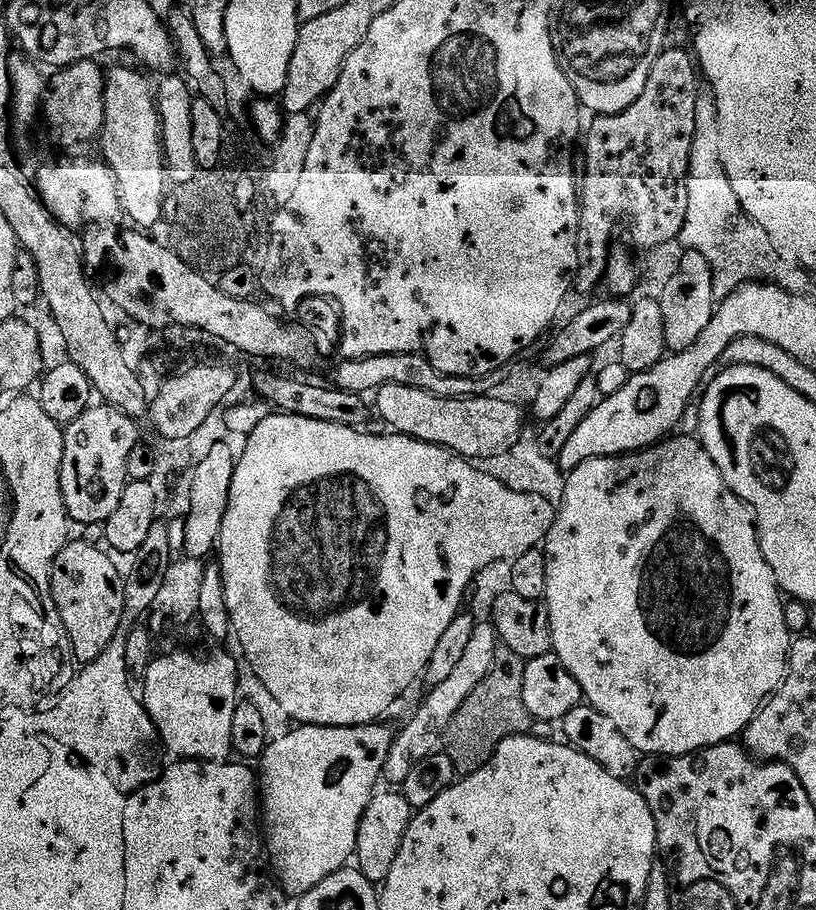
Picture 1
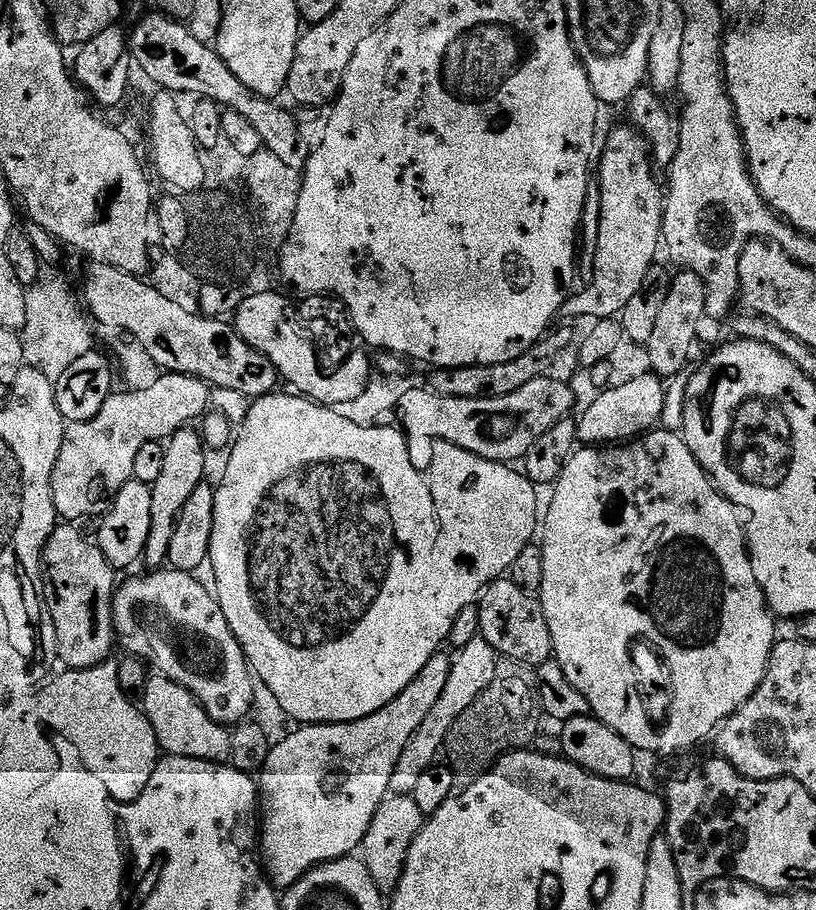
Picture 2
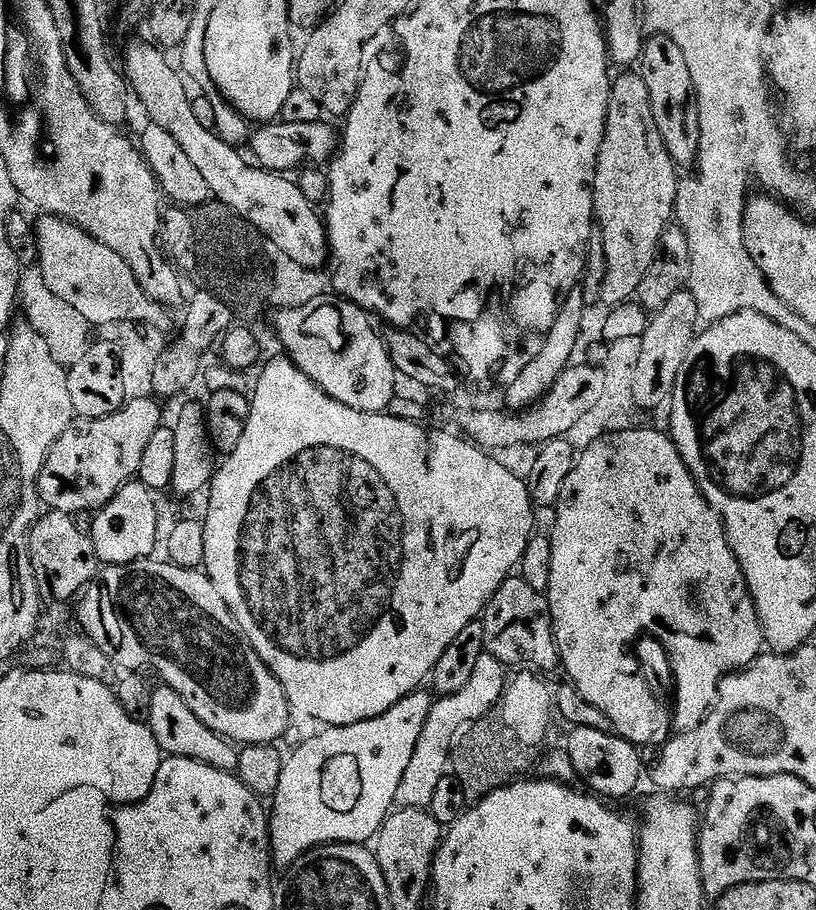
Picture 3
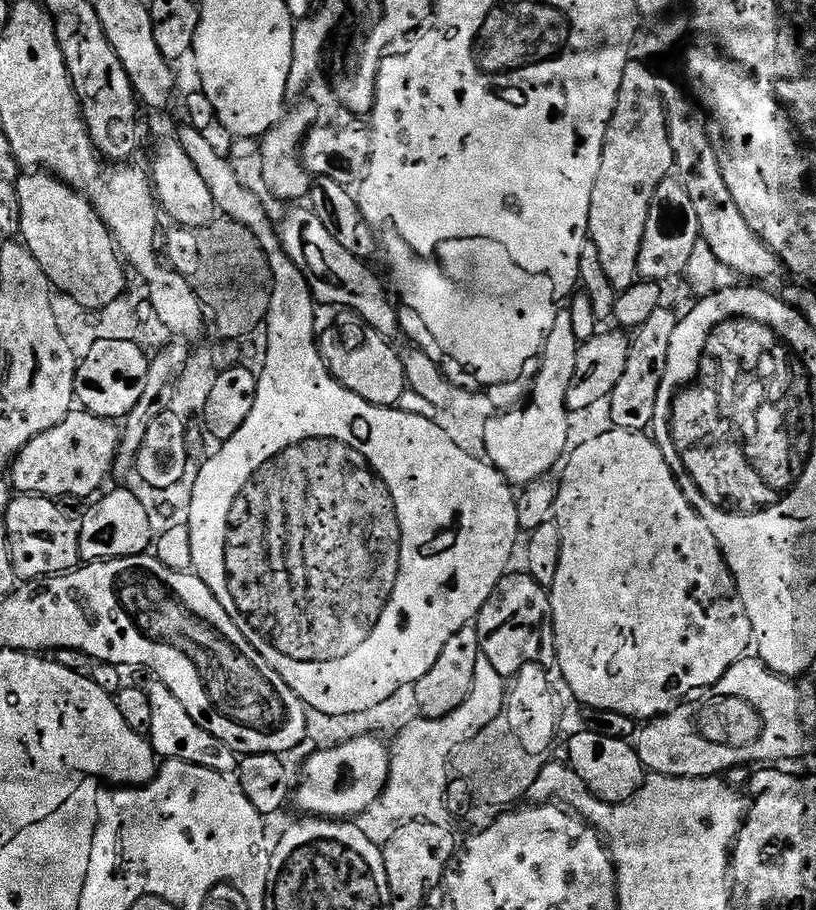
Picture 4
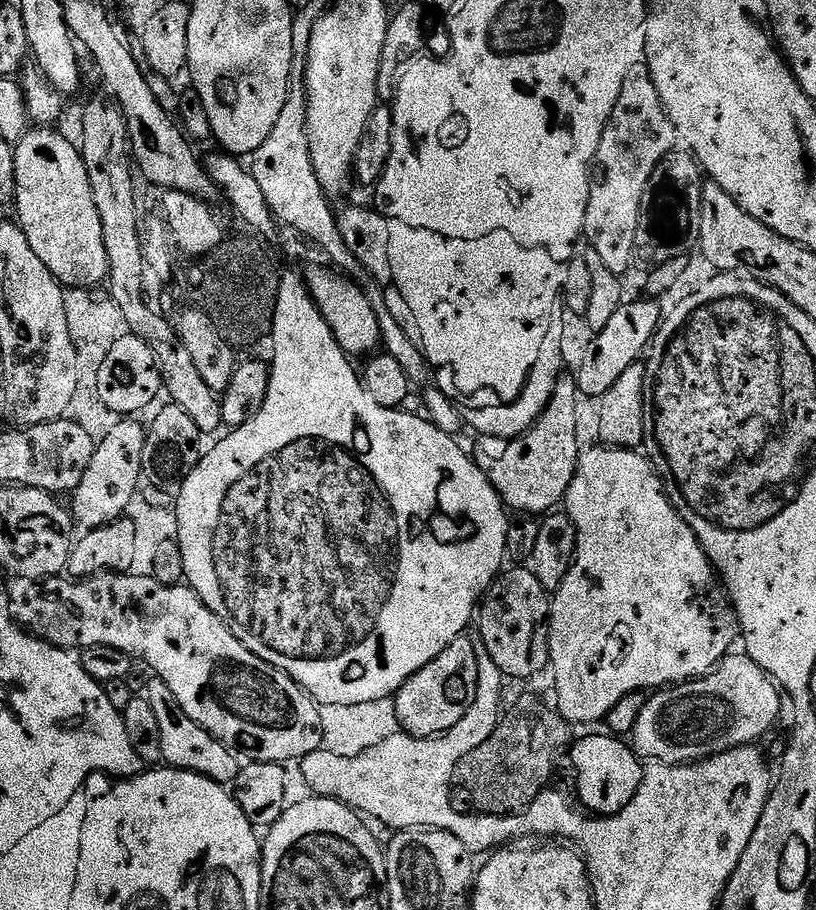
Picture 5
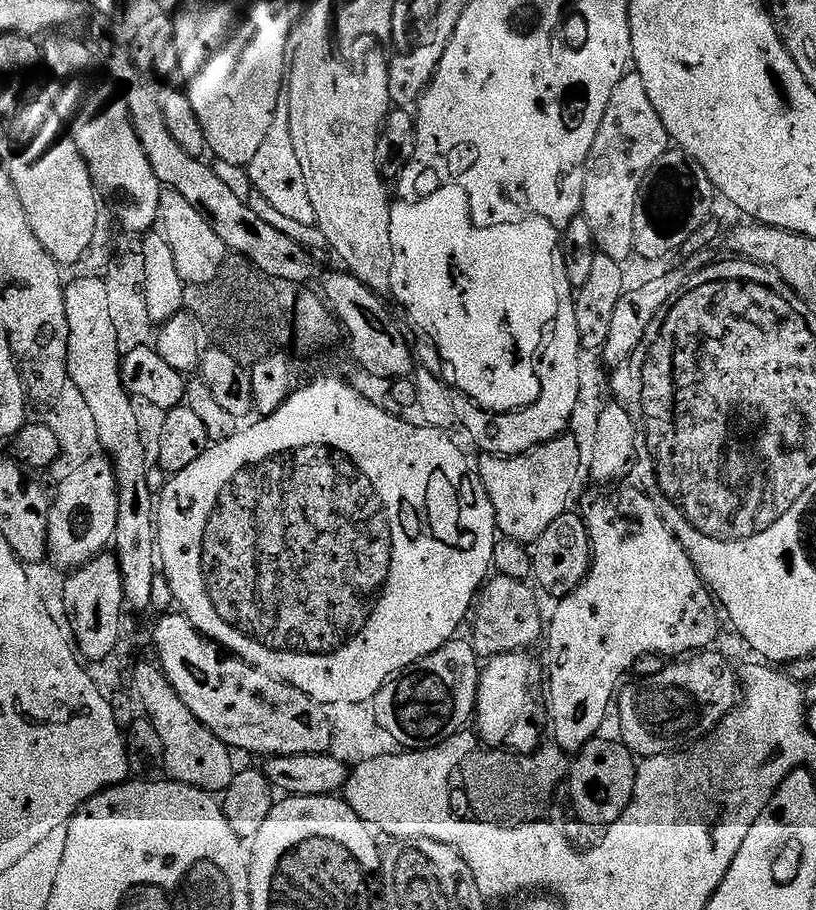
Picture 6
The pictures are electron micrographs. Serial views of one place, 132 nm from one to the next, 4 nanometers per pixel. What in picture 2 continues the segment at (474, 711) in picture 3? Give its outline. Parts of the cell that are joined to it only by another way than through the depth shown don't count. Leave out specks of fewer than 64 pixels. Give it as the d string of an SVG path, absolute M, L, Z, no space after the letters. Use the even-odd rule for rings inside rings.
M479 634L466 647L455 653L450 678L446 682L446 687L442 689L442 698L438 698L434 710L426 714L414 738L410 738L406 750L402 750L398 766L394 766L394 778L390 778L391 795L411 796L414 786L418 786L418 778L422 778L422 774L426 774L426 770L437 763L439 756L436 755L441 755L444 741L450 734L450 726L454 726L454 722L464 713L466 706L470 706L470 702L474 702L474 698L478 698L478 694L490 686L496 677L499 665L500 657Z

